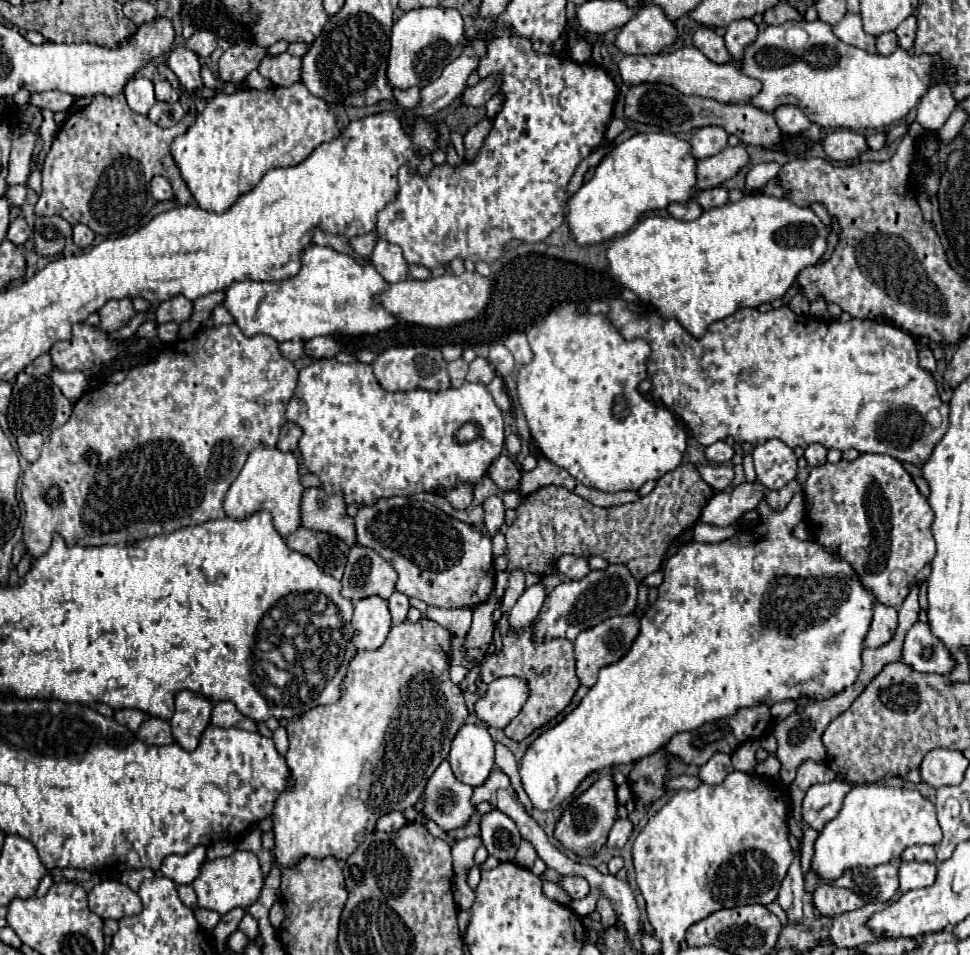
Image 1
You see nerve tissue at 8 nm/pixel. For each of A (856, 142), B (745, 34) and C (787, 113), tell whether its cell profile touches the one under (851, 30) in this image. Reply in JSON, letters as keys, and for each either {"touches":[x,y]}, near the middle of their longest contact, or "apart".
{"A":"apart","B":"apart","C":"apart"}

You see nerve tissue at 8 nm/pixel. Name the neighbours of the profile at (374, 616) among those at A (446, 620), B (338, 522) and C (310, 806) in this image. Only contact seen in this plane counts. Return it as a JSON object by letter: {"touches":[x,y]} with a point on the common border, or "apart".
{"A":"apart","B":"apart","C":{"touches":[379,646]}}

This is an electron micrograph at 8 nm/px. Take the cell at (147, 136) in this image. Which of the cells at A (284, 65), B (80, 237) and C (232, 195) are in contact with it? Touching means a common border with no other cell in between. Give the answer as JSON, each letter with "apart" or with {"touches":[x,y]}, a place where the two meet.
{"A":"apart","B":{"touches":[86,226]},"C":{"touches":[176,163]}}

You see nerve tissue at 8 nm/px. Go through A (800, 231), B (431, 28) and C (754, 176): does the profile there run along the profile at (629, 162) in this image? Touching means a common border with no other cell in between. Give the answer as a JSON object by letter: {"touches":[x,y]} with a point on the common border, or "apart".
{"A":{"touches":[631,228]},"B":"apart","C":"apart"}

